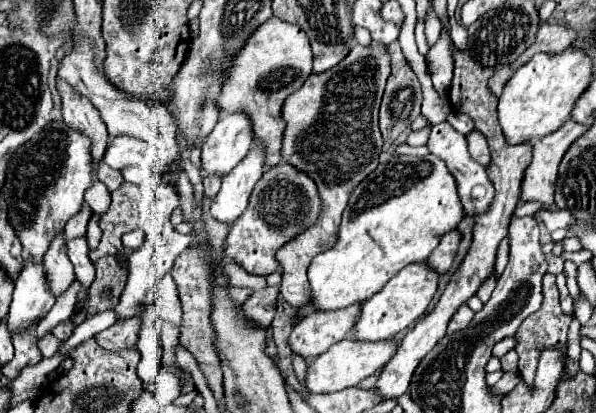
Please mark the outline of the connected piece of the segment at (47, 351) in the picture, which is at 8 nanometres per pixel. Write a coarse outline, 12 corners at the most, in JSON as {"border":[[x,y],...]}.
{"border":[[47,334],[38,342],[42,358],[58,351],[62,341]]}

